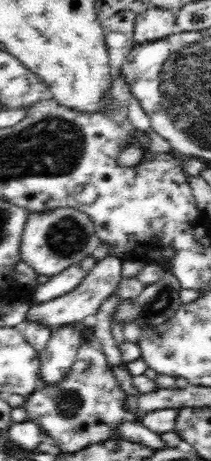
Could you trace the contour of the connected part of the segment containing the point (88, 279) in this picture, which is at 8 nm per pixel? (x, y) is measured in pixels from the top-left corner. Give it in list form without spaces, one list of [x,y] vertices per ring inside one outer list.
[[[107,256],[102,262],[97,264],[84,277],[84,280],[68,294],[53,298],[49,301],[44,301],[40,304],[30,304],[25,315],[25,320],[32,323],[42,323],[54,330],[56,327],[64,325],[81,324],[86,316],[92,316],[98,312],[100,305],[121,283],[122,280],[122,262],[123,259],[114,256]]]

